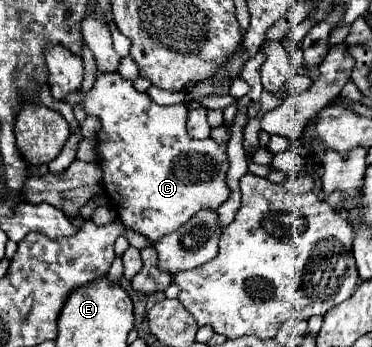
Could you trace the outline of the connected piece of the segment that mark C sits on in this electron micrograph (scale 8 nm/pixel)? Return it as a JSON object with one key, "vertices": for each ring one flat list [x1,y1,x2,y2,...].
{"vertices":[[113,72,113,74,101,74,101,76,95,80,95,84,93,84,93,88,91,88,89,92,73,92,73,94,69,94,67,102,71,102,71,104,83,104,83,108,85,108,87,114,97,116,97,118,101,120,101,130,99,130,99,134,97,134,97,146,99,146,99,158,97,158,97,162,99,162,101,168,103,168,103,188,105,188,107,198,111,200,111,204,113,204,115,210,119,212,119,220,125,222,125,224,127,224,129,228,133,228,135,232,141,232,141,234,145,234,147,238,151,238,153,242,157,242,157,240,163,238,165,234,171,234,173,230,177,230,177,228,181,228,183,224,187,224,189,218,191,218,199,208,209,206,209,208,217,210,217,208,229,198,229,186,225,184,225,174,227,174,227,168,229,168,227,154,225,154,225,146,217,146,211,138,207,138,207,140,193,140,193,138,189,138,189,134,187,134,187,130,185,130,185,118,187,118,187,106,185,106,185,104,159,106,159,104,155,104,147,94,137,92,137,90,133,88,133,84,127,82,127,80,123,80,117,72]]}

